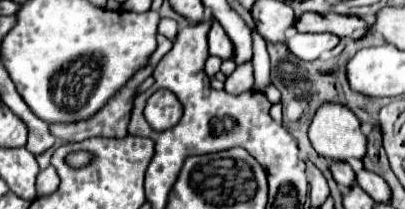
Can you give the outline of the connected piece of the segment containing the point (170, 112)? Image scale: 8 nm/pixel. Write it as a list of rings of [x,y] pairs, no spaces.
[[[161,89],[161,119],[159,119],[159,129],[155,131],[163,131],[163,129],[169,129],[171,125],[175,125],[175,121],[181,119],[181,113],[183,113],[183,107],[179,103],[179,99],[175,97],[175,93],[167,91],[167,89]]]

